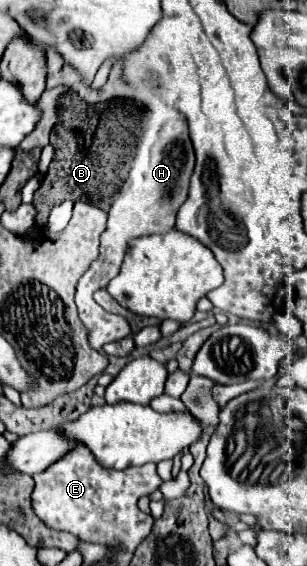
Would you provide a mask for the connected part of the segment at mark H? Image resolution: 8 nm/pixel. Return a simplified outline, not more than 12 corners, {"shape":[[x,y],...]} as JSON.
{"shape":[[172,120],[136,158],[108,210],[100,256],[76,286],[94,350],[130,334],[94,300],[128,242],[170,232],[194,150]]}

